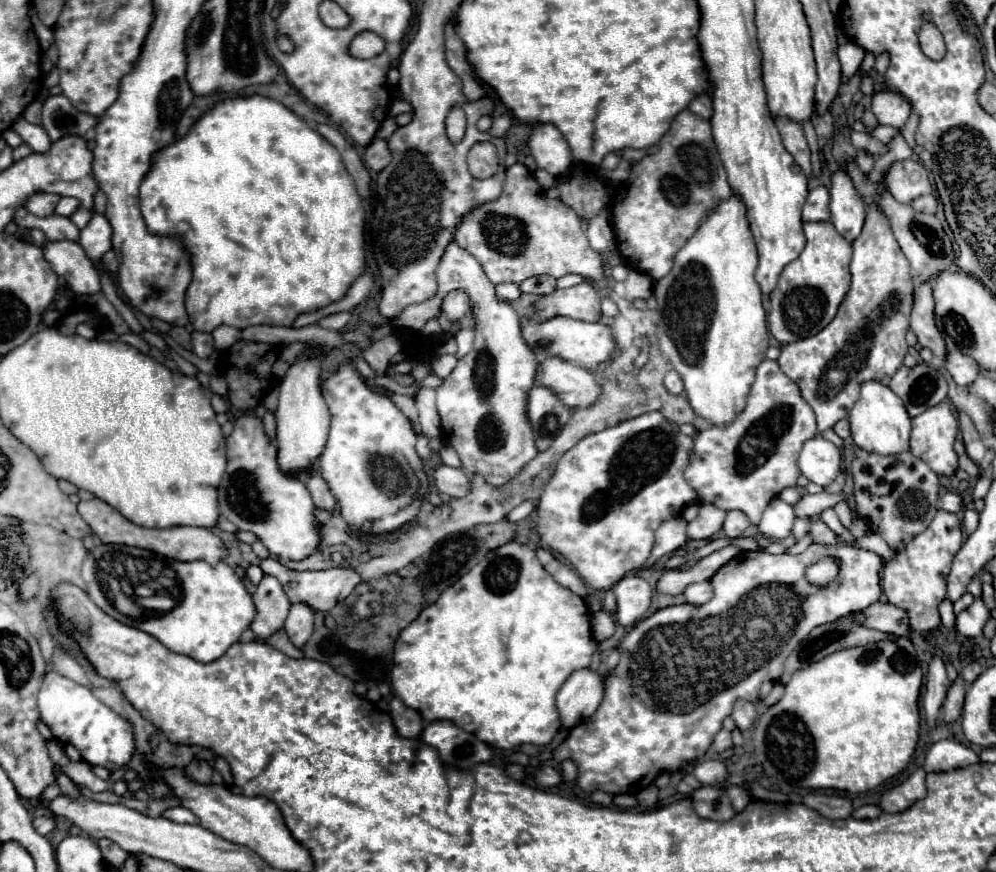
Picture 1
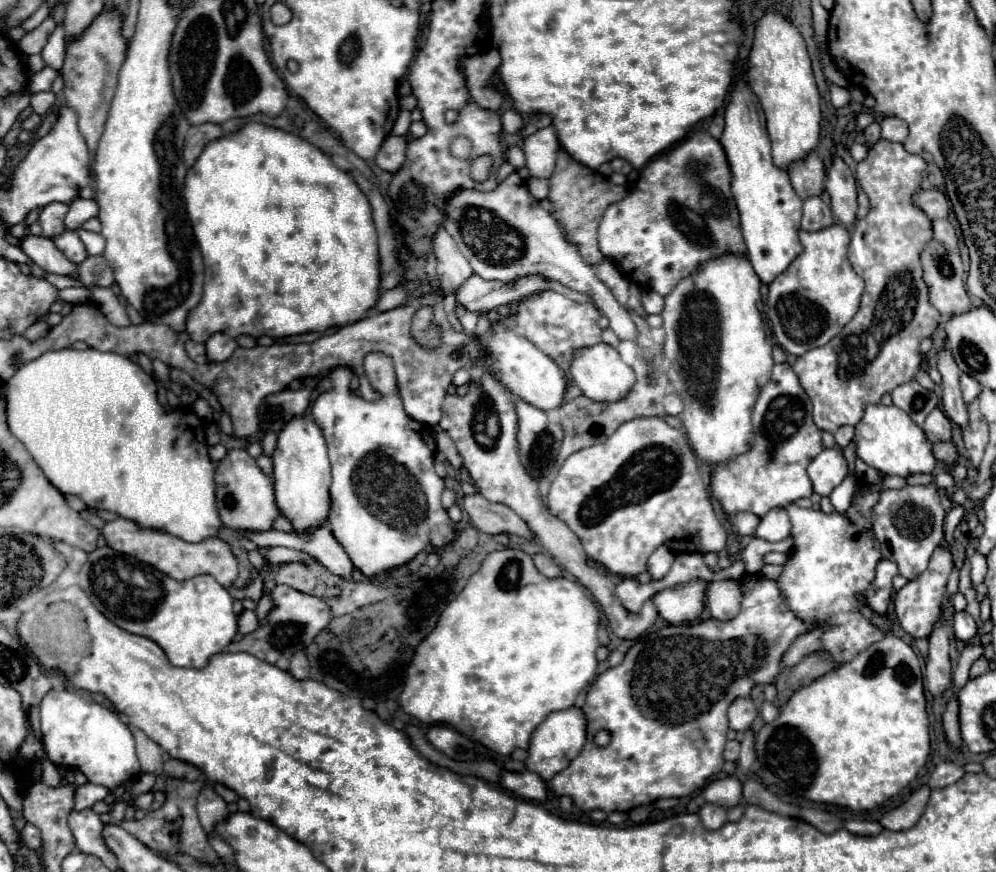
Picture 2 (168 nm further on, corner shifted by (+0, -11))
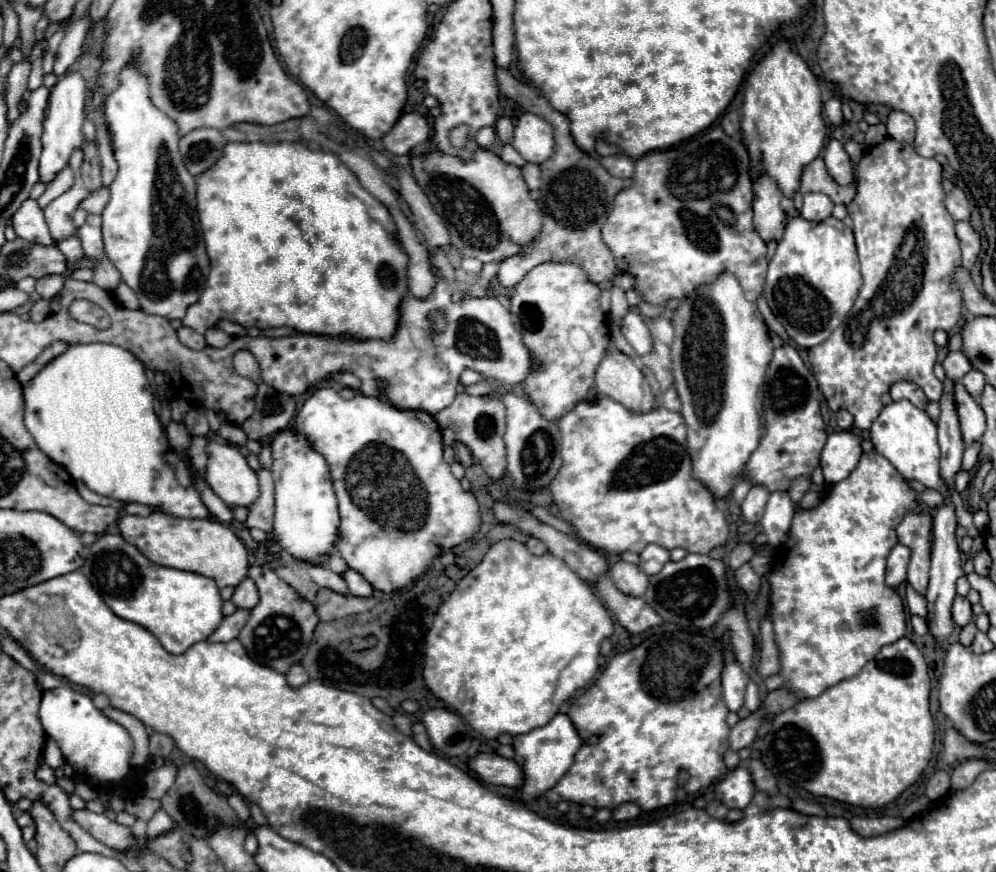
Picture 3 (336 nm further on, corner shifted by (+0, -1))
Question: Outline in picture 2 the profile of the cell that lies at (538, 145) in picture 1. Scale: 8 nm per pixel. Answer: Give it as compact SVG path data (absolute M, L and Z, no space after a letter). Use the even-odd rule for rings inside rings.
M553 126L541 128L523 140L523 152L527 168L535 178L549 178L555 170L555 158L559 150L557 132Z

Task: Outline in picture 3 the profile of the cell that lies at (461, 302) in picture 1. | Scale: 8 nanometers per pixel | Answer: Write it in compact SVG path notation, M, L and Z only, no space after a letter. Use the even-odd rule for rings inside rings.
M497 68L495 76L497 76L497 86L499 86L501 96L513 100L523 112L531 112L545 118L555 128L553 158L549 158L549 162L541 166L541 174L543 174L541 192L543 192L543 202L547 208L547 214L543 216L543 230L537 242L533 242L533 246L525 246L521 254L515 254L513 258L507 258L505 262L499 264L497 284L505 290L511 290L523 280L527 272L531 272L535 266L543 262L573 262L581 266L583 272L587 274L587 280L595 284L613 278L619 270L615 266L615 258L611 250L601 240L601 226L607 218L607 212L613 206L613 194L629 188L633 180L611 176L595 158L579 150L569 132L569 118L561 112L557 112L557 118L555 118L555 108L547 102L547 98L541 96L537 88L525 82L519 82L505 68Z

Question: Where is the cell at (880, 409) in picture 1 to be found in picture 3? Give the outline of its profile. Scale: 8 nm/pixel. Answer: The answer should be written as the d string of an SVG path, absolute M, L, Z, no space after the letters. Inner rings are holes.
M897 400L891 402L887 406L883 406L881 414L877 416L877 420L871 426L871 442L877 454L885 456L903 478L915 478L919 482L923 482L927 488L939 490L943 492L949 502L955 506L955 514L961 526L967 528L969 536L977 536L979 532L975 530L973 522L971 522L971 514L963 508L963 502L957 494L957 490L947 488L943 478L941 478L941 468L939 468L939 444L937 444L937 426L931 422L931 418L927 416L925 410L917 410L917 406L913 406L909 400Z

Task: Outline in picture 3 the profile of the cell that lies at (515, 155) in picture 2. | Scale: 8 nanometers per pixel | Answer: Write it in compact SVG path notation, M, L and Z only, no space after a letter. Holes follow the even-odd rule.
M499 118L497 124L495 124L495 130L497 130L497 136L503 144L513 142L513 122L511 122L511 118Z

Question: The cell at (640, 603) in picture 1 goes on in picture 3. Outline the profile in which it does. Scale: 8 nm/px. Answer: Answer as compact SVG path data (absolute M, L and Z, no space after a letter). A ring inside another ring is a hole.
M623 560L611 566L611 574L613 574L615 586L629 596L643 596L649 586L649 576L639 566L623 562Z

